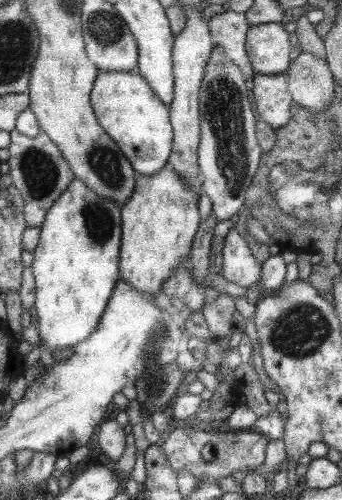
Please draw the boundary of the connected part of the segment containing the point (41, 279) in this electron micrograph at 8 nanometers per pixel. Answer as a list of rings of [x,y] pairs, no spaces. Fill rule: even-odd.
[[[78,178],[47,211],[38,247],[33,251],[31,269],[36,282],[36,300],[32,310],[38,317],[40,341],[44,342],[50,353],[75,348],[98,329],[120,277],[120,243],[123,243],[120,241],[120,231],[123,231],[120,225],[123,225],[120,223],[120,205],[98,195]]]

